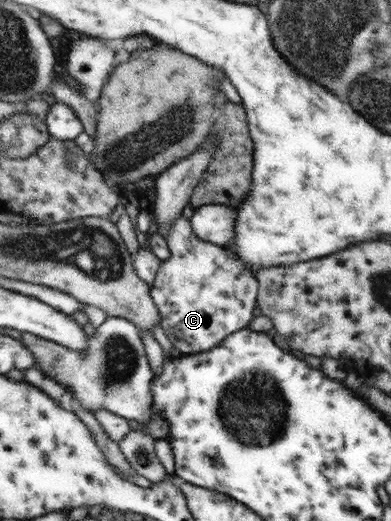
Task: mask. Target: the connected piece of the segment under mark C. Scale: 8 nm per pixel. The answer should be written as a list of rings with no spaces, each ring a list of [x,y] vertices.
[[[179,215],[164,234],[169,257],[160,261],[154,281],[150,284],[150,295],[161,315],[160,328],[165,338],[182,355],[205,353],[219,346],[232,333],[246,329],[253,316],[253,298],[258,294],[255,274],[226,247],[198,239],[191,230],[190,221]]]

